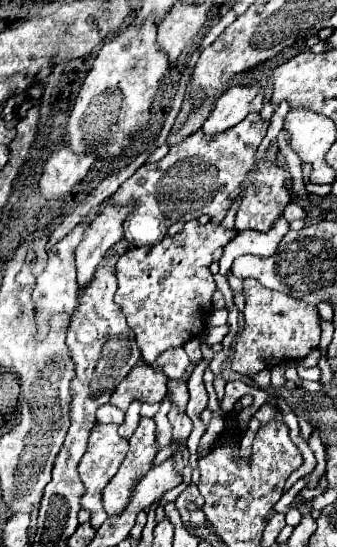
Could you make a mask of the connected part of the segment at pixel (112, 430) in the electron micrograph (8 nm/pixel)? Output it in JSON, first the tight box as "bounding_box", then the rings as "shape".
{"bounding_box":[78,423,128,529],"shape":[[[110,423],[110,425],[96,425],[90,431],[88,437],[88,449],[84,453],[84,457],[78,463],[78,475],[86,487],[84,495],[82,495],[82,509],[90,511],[90,523],[94,529],[98,529],[104,521],[106,521],[106,511],[102,509],[102,489],[106,487],[106,483],[116,475],[122,459],[126,457],[128,451],[128,441],[124,437],[118,435],[118,425]]]}

